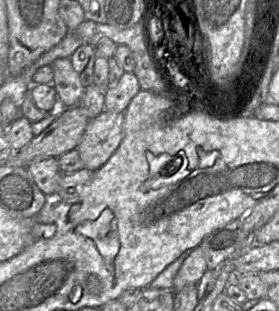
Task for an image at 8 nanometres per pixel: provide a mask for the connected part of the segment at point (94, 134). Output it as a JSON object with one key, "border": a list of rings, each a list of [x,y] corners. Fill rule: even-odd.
{"border":[[[103,110],[90,119],[76,150],[84,168],[97,171],[119,147],[124,136],[124,113]]]}

